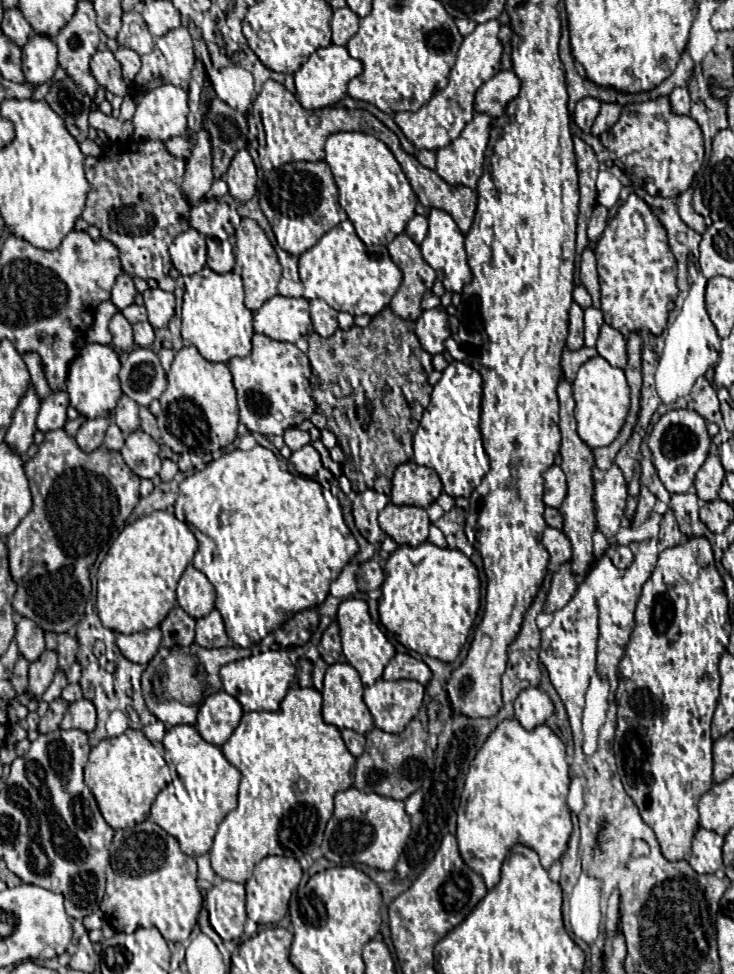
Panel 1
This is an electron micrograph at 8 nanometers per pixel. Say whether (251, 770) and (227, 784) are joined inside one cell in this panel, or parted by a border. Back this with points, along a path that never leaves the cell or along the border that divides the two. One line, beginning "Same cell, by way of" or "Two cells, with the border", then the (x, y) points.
Two cells, with the border (214, 837), (222, 820), (232, 810), (236, 809), (239, 781), (241, 780), (240, 771), (226, 760), (226, 757), (222, 754), (221, 747)

